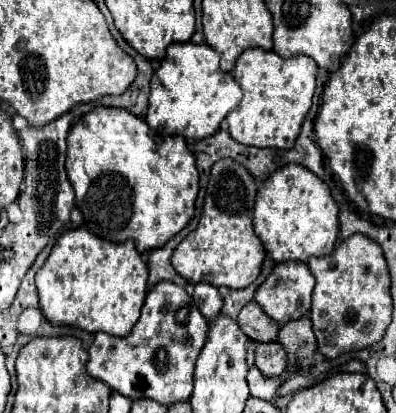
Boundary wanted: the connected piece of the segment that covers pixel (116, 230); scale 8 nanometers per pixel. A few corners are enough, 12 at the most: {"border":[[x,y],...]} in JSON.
{"border":[[97,106],[67,136],[83,226],[147,252],[195,214],[185,138]]}

